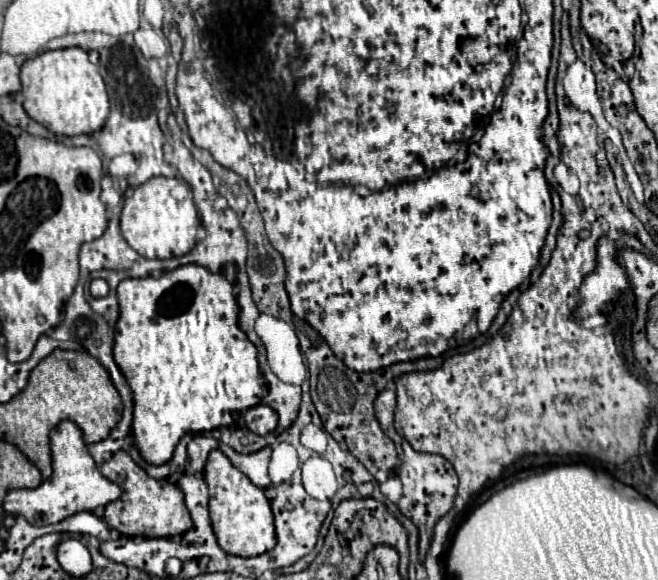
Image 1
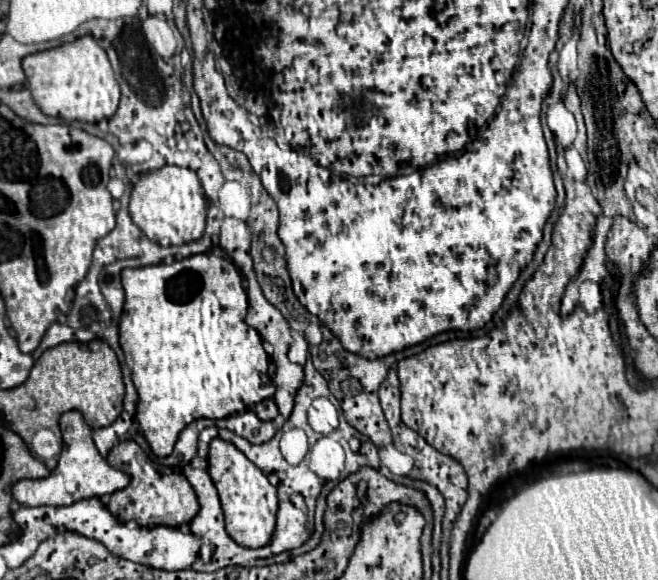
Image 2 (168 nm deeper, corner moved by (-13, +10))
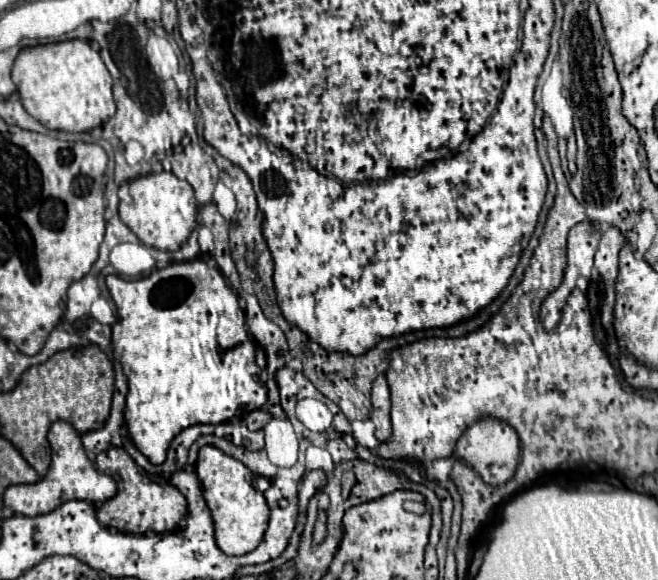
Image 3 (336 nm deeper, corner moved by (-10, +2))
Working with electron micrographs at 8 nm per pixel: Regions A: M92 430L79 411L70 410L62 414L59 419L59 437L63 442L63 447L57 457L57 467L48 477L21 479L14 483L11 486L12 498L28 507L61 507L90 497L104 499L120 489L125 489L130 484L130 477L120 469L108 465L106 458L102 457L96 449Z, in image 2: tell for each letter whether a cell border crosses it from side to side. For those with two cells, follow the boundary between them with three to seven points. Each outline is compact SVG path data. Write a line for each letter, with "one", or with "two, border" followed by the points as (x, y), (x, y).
A: one

